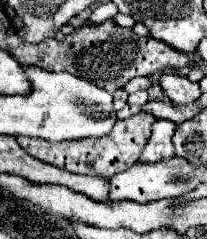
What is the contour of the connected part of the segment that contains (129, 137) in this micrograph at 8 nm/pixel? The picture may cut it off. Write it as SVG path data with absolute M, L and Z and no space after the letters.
M138 112L126 120L118 120L110 134L102 138L82 138L82 140L66 140L66 142L48 142L42 138L24 138L18 136L18 144L34 158L42 162L50 162L52 166L64 168L74 174L88 174L88 176L100 176L110 178L130 166L134 166L146 146L146 140L150 138L150 126L154 124L154 116L146 112Z

